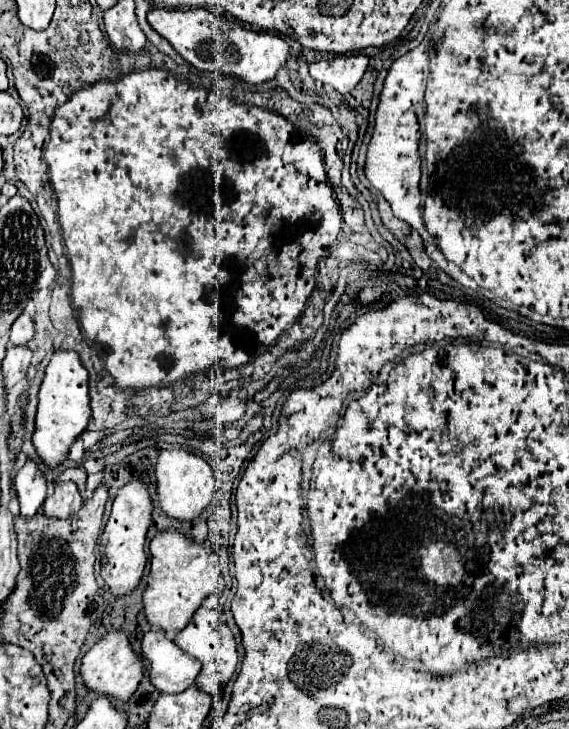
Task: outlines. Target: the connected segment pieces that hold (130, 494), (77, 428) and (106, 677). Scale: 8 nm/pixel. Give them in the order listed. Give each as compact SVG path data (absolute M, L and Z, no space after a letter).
M133 479L119 489L113 501L111 517L101 535L101 561L103 561L101 577L105 579L113 595L127 595L139 585L145 563L147 563L145 539L147 539L147 529L151 521L153 521L153 501L151 501L149 489L143 481Z
M55 349L47 369L45 379L39 391L39 405L37 405L37 421L35 421L35 435L33 445L37 455L49 465L59 465L65 455L69 453L75 437L85 431L91 417L91 397L89 397L89 373L83 367L79 355L75 351L59 351Z
M117 629L117 631L109 631L101 637L101 641L97 641L83 657L81 661L81 675L83 675L83 681L85 685L99 693L99 695L109 695L113 699L119 699L119 701L127 701L137 685L141 683L143 679L143 673L145 673L145 667L147 663L143 661L141 655L137 655L131 647L131 639L125 631Z

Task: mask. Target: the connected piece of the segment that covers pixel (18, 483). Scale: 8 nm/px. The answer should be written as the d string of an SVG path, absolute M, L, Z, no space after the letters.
M25 459L23 467L15 477L15 487L19 495L21 515L23 517L35 515L47 497L47 479L37 461Z

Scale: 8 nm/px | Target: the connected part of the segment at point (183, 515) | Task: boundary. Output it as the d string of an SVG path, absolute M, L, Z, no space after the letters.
M165 449L159 455L157 467L157 501L165 515L171 515L181 521L193 521L209 505L215 493L215 479L211 465L197 453L185 449Z

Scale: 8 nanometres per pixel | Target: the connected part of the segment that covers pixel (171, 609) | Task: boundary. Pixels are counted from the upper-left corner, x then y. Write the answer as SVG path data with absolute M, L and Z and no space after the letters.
M177 529L159 531L151 539L149 551L151 569L143 593L143 611L151 625L163 627L163 631L181 631L201 607L203 599L219 589L219 557L209 545L197 543L193 537L187 537Z

